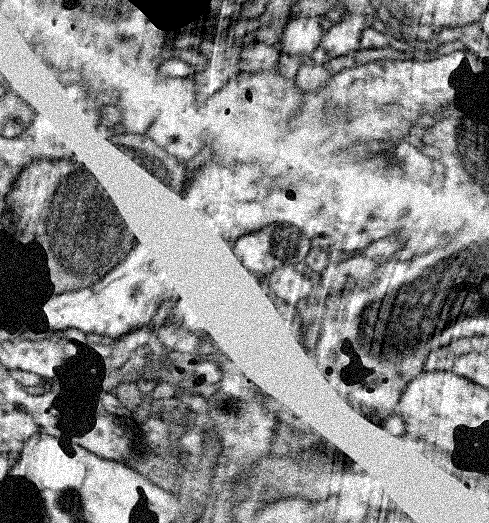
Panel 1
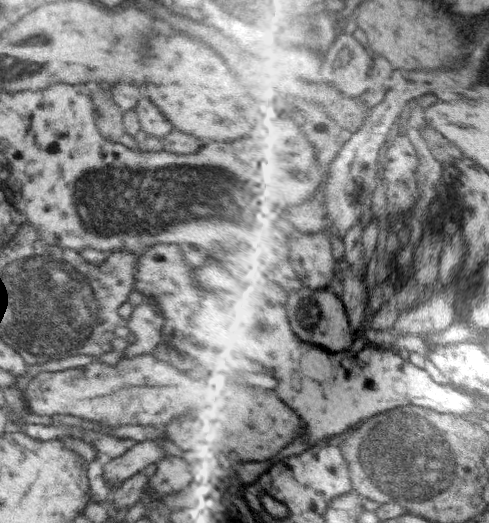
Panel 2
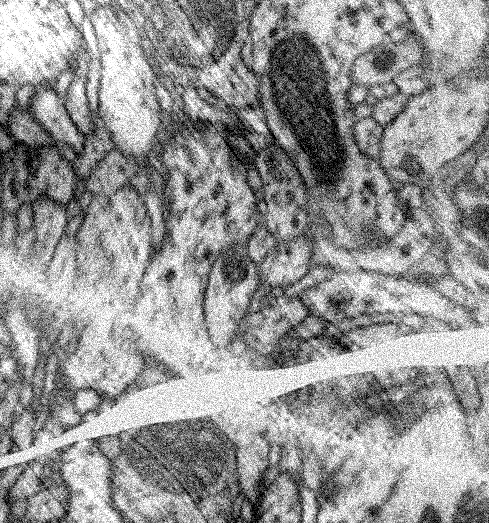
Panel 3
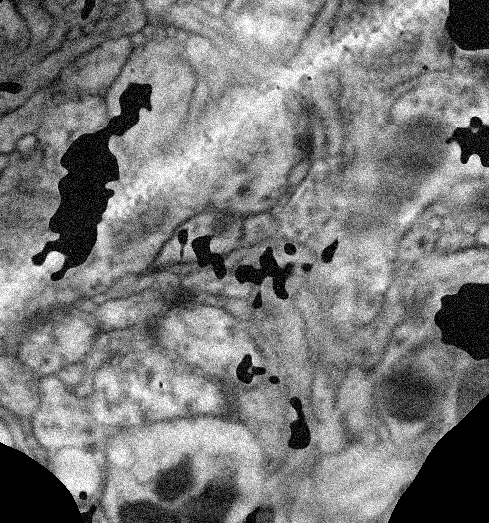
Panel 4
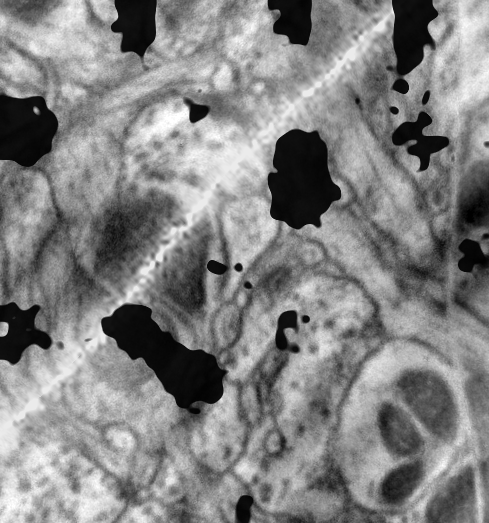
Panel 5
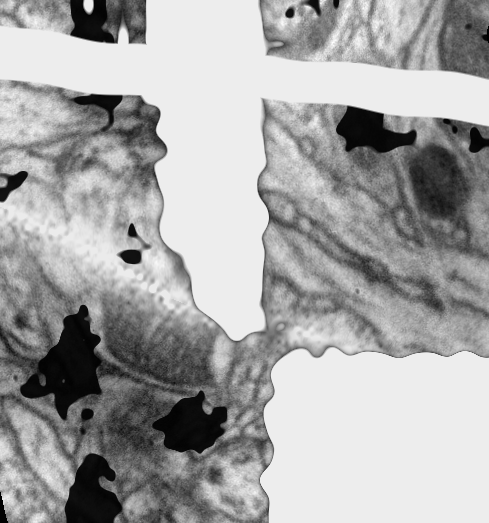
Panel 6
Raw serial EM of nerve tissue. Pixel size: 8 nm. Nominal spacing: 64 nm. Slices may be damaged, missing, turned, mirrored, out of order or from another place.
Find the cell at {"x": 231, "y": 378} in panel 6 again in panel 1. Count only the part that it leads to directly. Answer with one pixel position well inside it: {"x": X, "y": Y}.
{"x": 272, "y": 247}

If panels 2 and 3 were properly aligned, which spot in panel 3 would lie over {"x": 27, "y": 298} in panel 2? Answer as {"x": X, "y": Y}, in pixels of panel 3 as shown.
{"x": 196, "y": 7}

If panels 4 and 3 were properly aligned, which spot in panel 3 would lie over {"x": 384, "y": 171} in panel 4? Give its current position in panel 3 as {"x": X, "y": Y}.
{"x": 296, "y": 113}

